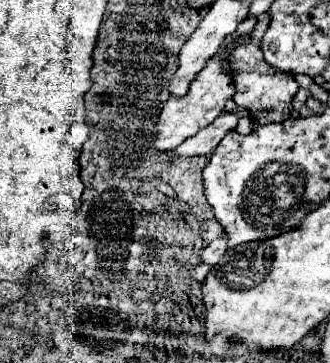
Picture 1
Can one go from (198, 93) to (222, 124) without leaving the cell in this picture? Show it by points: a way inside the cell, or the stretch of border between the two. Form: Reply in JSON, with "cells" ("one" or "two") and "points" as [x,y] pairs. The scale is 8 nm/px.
{"cells":"two","points":[[172,152],[183,141],[196,135],[203,127],[208,127],[222,114]]}

